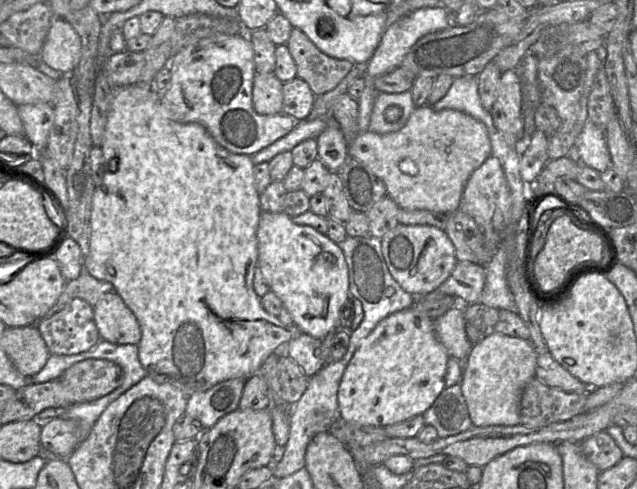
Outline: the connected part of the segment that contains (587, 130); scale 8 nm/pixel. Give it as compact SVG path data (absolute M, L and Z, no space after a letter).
M587 120L581 133L576 139L580 161L583 165L604 172L611 168L611 156L609 153L606 131Z

